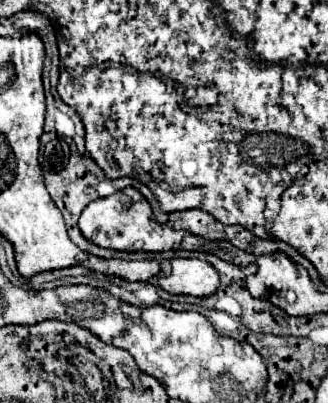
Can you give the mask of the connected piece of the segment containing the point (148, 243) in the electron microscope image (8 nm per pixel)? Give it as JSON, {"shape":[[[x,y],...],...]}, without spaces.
{"shape":[[[133,187],[117,191],[111,197],[91,201],[79,217],[79,229],[85,239],[105,249],[117,249],[117,251],[169,251],[169,249],[201,251],[203,249],[217,257],[223,257],[223,241],[205,241],[201,237],[191,235],[189,231],[175,231],[169,229],[167,225],[157,223],[153,219],[149,201]]]}

